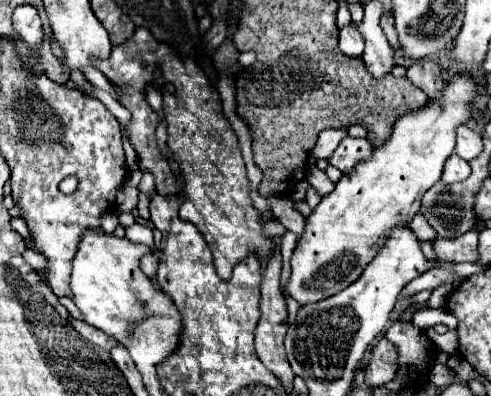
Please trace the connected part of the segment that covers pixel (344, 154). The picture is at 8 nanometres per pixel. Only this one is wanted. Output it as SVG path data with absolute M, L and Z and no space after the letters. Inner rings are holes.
M344 137L338 145L338 149L332 153L328 159L336 169L340 169L344 175L350 175L352 169L360 163L370 159L374 153L374 147L368 139L354 139L354 137Z

